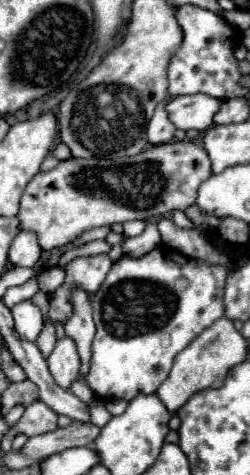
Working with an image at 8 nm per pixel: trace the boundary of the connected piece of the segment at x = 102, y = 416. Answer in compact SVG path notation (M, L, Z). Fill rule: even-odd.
M100 404L90 406L90 422L92 422L92 424L96 424L96 426L102 428L110 418L112 418L112 416L110 416L110 412L108 412L104 406L100 406Z

